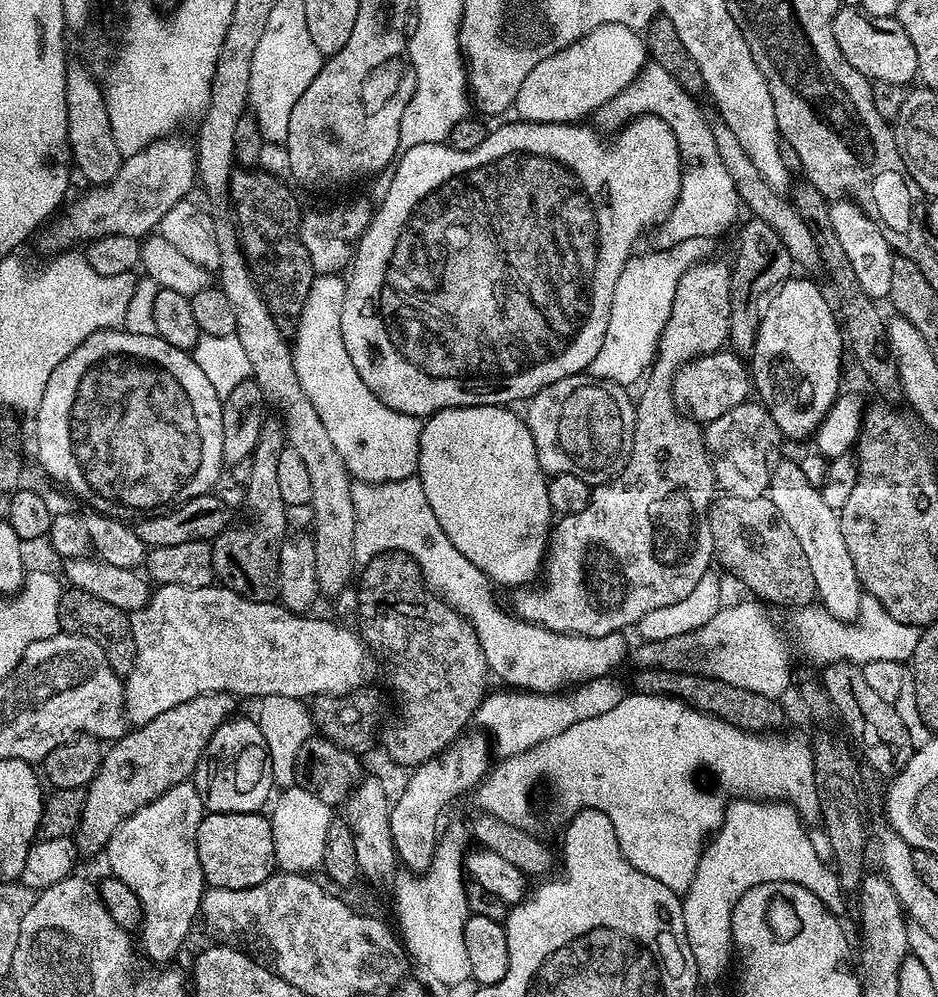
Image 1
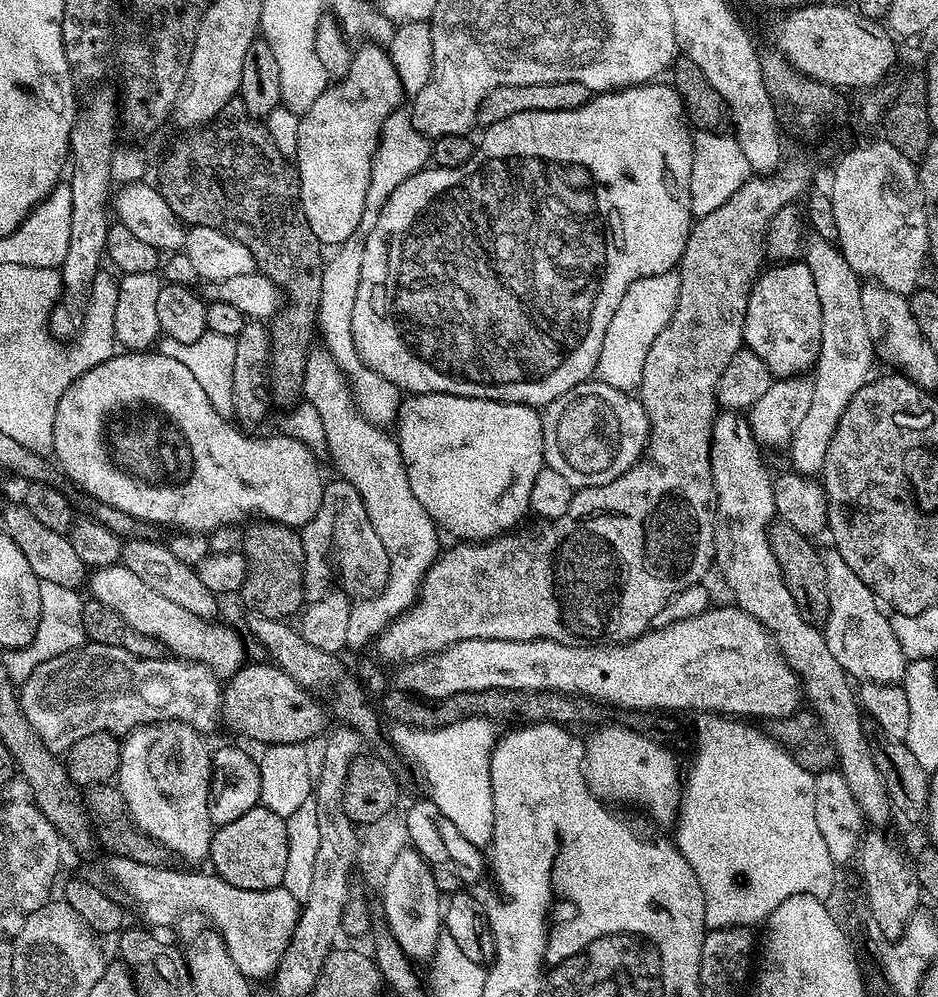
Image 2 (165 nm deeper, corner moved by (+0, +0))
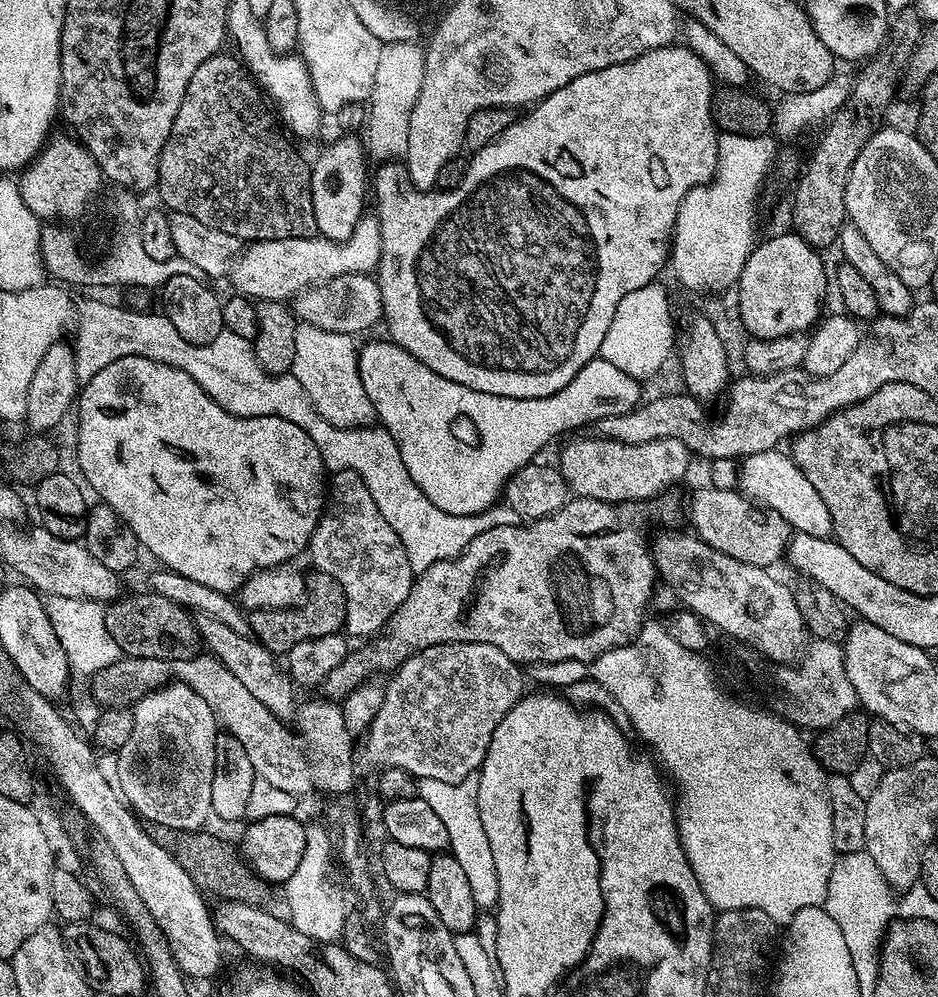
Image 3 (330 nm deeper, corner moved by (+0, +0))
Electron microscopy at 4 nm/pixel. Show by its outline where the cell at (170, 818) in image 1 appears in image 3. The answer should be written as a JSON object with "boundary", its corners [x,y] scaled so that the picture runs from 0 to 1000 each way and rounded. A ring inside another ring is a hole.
{"boundary":[[[180,684],[151,699],[149,703],[141,710],[143,716],[143,733],[139,736],[139,744],[134,744],[134,748],[130,748],[130,752],[123,759],[124,762],[124,778],[122,774],[122,782],[126,787],[126,793],[132,799],[138,810],[142,814],[149,816],[155,814],[159,818],[162,826],[172,826],[173,828],[189,829],[193,825],[192,813],[201,806],[209,813],[210,827],[217,828],[221,822],[226,818],[226,802],[224,800],[224,788],[228,788],[228,760],[230,759],[230,739],[232,737],[232,727],[228,716],[224,712],[224,708],[220,708],[220,700],[215,700],[207,692],[203,692],[203,688],[191,684]]]}

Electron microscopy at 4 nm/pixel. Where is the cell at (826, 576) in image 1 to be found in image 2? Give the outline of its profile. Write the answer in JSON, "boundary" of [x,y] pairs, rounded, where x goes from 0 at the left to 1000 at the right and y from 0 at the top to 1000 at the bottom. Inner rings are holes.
{"boundary":[[[883,552],[877,555],[877,560],[881,596],[885,596],[885,616],[876,633],[881,648],[885,648],[885,656],[893,660],[893,668],[898,668],[909,683],[923,686],[963,683],[966,659],[962,648],[957,648],[957,640],[953,640],[950,621],[946,617],[942,619],[943,611],[939,603],[925,591],[923,584],[919,584],[919,580],[915,580],[915,576],[902,568],[898,556]]]}

